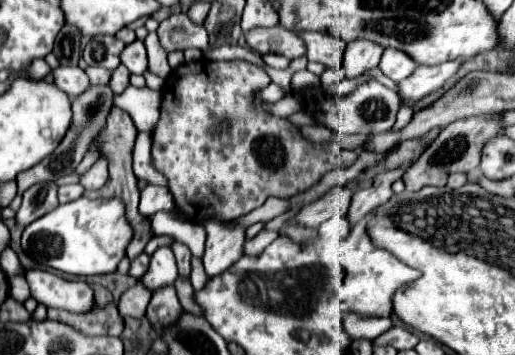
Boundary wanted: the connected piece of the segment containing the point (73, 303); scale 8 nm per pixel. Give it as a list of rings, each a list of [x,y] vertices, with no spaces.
[[[29,270],[25,274],[31,296],[47,308],[61,308],[73,314],[87,314],[95,308],[95,294],[87,282],[69,282],[61,276],[43,270]]]

